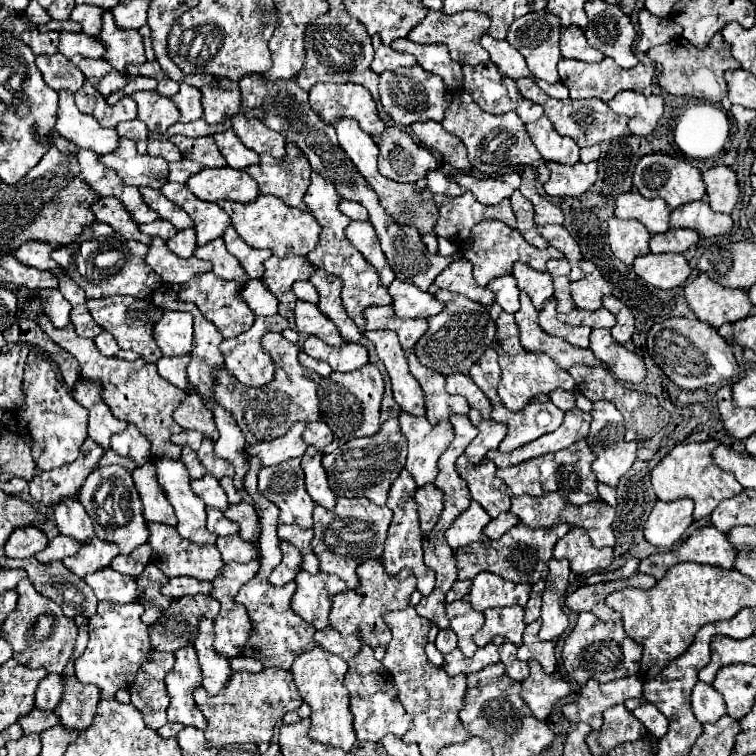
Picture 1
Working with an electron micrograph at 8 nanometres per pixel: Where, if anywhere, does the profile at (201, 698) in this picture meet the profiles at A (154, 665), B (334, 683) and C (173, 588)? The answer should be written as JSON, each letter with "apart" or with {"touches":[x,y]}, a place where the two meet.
{"A":"apart","B":{"touches":[295,685]},"C":"apart"}

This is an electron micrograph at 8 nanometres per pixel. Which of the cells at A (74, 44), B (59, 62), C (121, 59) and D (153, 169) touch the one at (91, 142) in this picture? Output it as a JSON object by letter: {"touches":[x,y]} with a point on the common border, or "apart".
{"A":"apart","B":{"touches":[67,90]},"C":"apart","D":{"touches":[113,151]}}

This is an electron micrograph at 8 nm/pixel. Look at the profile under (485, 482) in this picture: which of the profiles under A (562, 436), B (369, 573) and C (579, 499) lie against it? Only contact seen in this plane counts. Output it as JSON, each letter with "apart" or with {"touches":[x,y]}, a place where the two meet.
{"A":{"touches":[491,461]},"B":"apart","C":{"touches":[503,482]}}

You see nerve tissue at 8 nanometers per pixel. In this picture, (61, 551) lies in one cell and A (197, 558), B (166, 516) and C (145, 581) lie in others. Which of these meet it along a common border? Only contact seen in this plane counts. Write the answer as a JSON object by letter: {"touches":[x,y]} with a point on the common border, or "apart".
{"A":"apart","B":"apart","C":"apart"}

